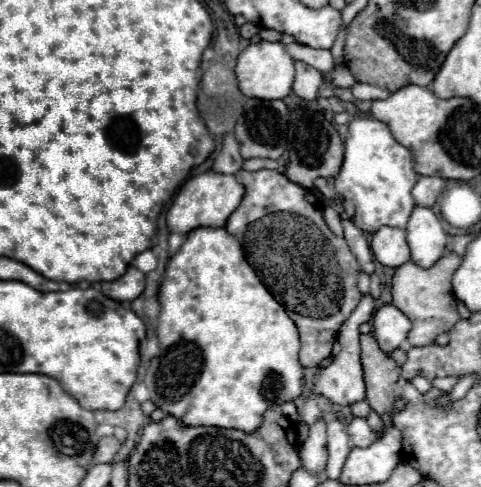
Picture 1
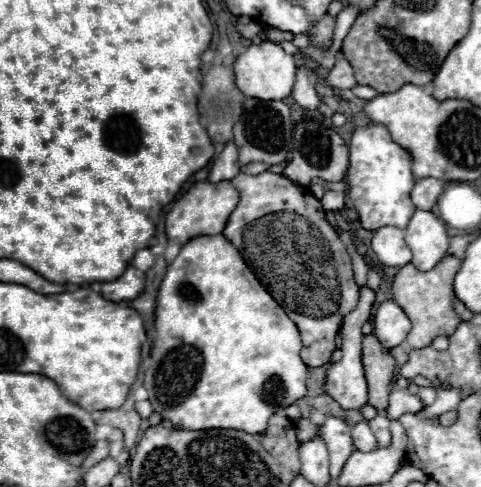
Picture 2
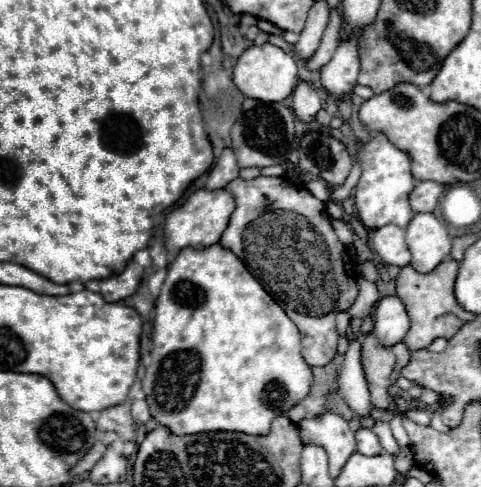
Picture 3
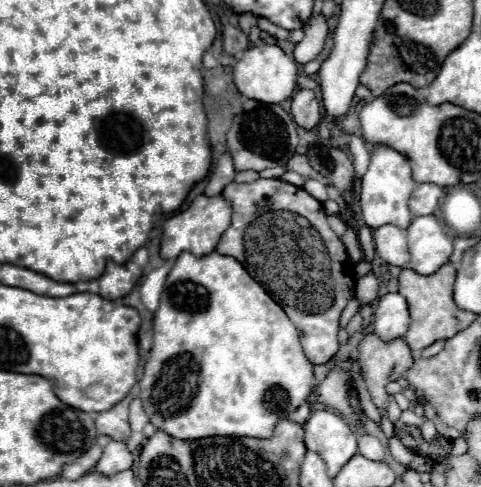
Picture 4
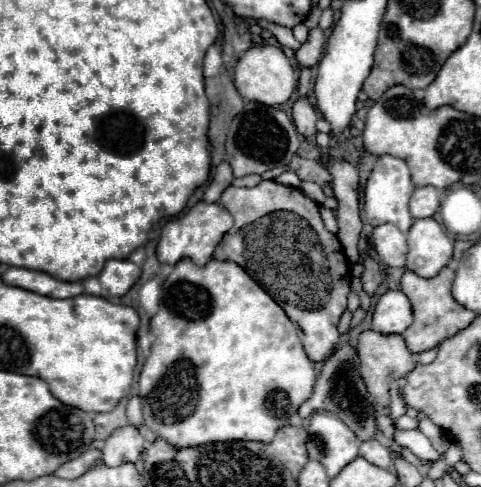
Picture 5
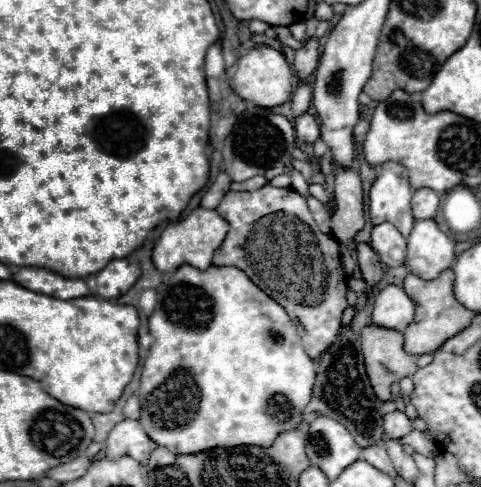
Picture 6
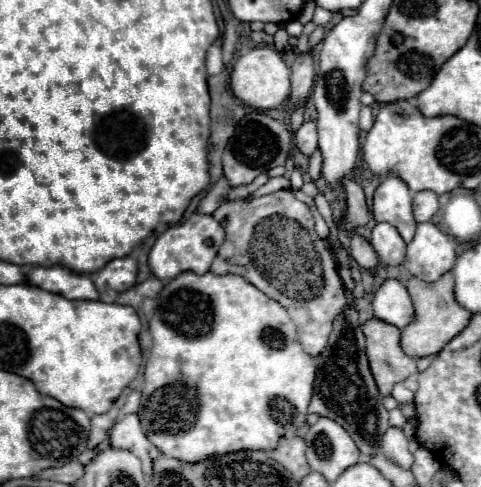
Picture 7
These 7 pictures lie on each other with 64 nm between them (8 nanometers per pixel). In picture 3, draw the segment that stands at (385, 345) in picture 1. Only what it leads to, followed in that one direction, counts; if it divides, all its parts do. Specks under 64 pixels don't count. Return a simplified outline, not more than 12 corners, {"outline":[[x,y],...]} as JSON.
{"outline":[[400,298],[376,304],[372,334],[380,344],[402,342],[410,318]]}

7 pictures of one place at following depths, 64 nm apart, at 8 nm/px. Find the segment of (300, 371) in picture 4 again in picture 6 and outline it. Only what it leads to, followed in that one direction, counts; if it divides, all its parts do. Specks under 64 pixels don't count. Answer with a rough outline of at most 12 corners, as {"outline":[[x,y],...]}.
{"outline":[[236,266],[158,286],[140,424],[268,448],[316,378]]}

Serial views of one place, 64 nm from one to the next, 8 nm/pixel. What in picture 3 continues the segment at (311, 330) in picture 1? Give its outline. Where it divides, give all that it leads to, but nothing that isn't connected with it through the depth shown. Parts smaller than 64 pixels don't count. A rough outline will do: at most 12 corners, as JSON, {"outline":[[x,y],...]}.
{"outline":[[284,176],[236,178],[220,244],[336,356],[358,294],[326,204]]}

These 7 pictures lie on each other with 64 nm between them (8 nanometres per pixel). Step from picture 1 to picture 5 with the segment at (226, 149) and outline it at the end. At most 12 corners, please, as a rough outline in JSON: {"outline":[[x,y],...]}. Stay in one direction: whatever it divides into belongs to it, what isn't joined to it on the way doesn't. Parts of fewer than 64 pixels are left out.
{"outline":[[226,160],[216,166],[204,192],[206,202],[218,202],[234,180]]}

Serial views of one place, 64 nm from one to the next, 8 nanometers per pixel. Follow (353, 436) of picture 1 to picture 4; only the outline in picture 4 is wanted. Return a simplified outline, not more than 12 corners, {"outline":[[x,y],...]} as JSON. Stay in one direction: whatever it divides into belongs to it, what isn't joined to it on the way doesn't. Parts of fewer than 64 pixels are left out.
{"outline":[[372,434],[358,436],[358,452],[370,460],[386,458],[386,448]]}

